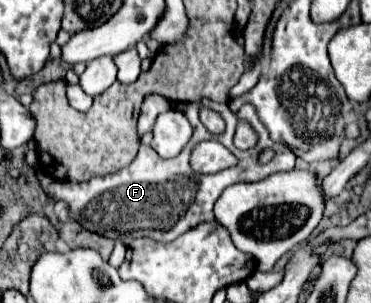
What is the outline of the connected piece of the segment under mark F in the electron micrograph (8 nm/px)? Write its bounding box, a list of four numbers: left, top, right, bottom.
[38,99,296,243]

